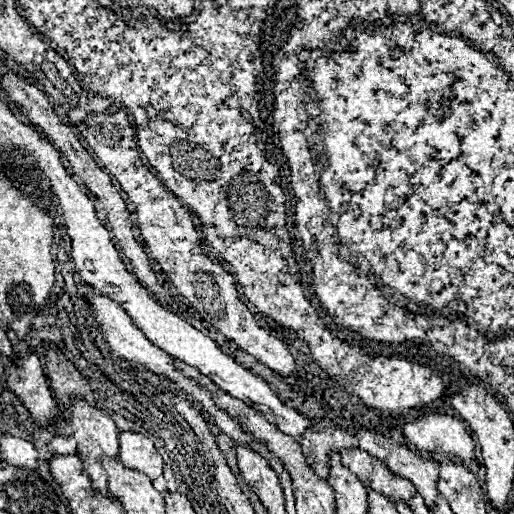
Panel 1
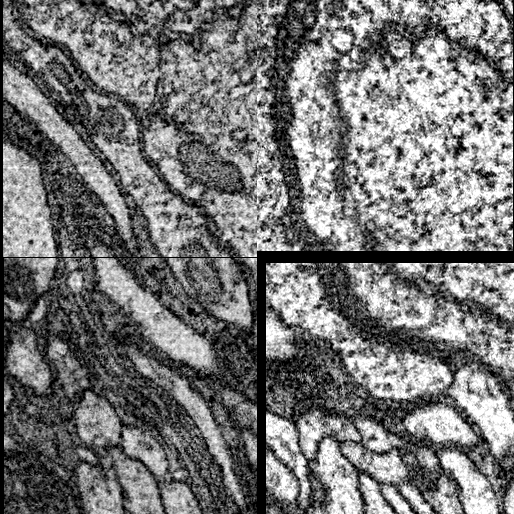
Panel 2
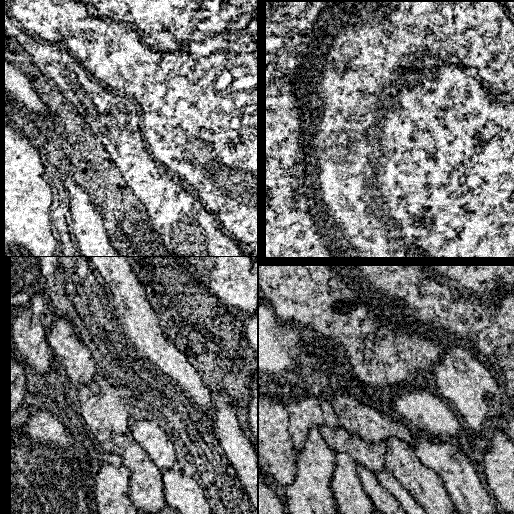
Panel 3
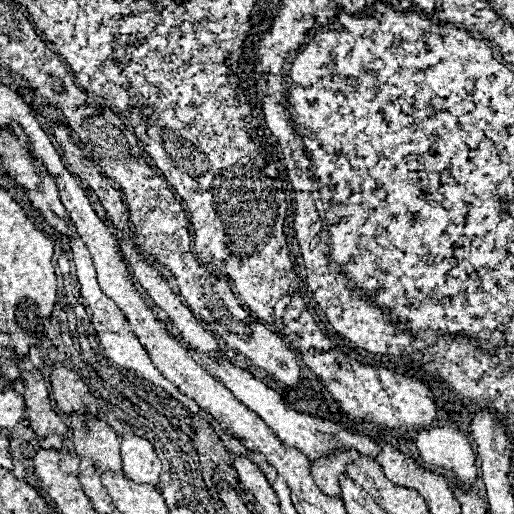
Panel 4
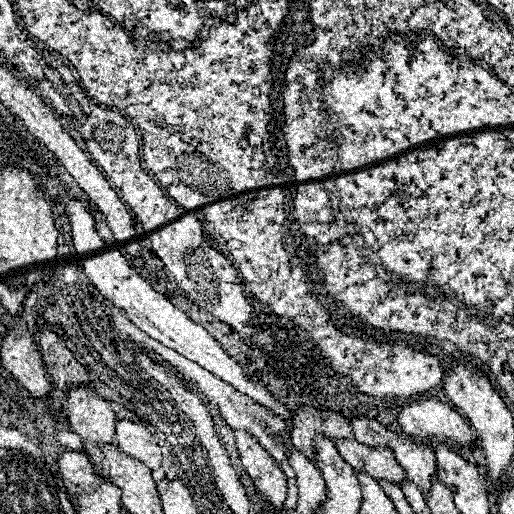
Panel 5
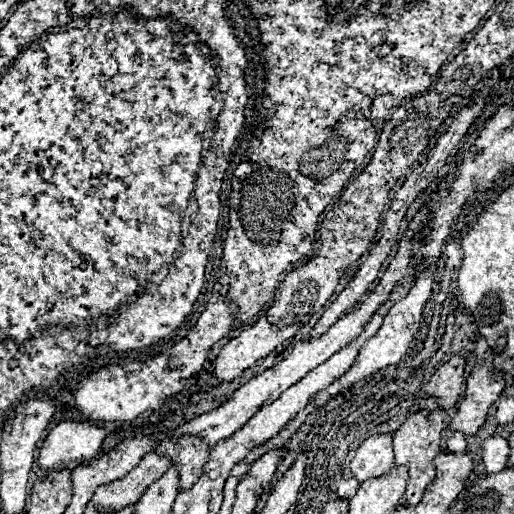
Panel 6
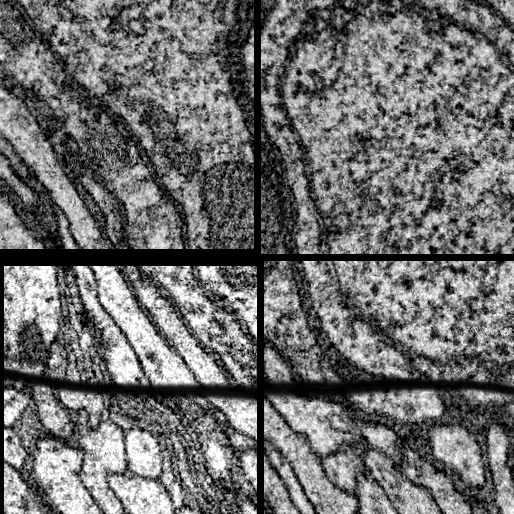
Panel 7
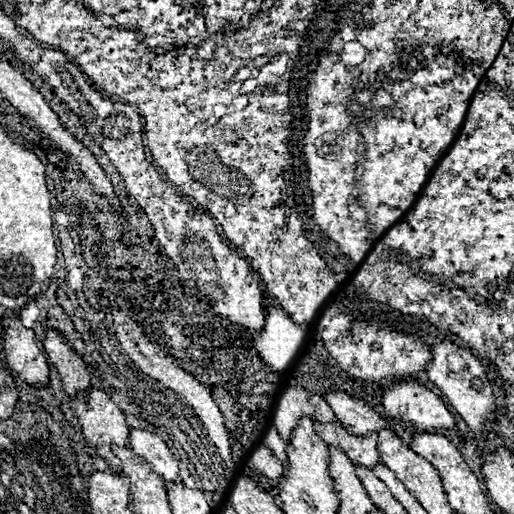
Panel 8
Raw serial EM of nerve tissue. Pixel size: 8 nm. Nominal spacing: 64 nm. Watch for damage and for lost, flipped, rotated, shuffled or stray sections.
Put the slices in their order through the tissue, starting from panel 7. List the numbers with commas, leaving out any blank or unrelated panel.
7, 4, 6, 1, 5, 2, 8, 3

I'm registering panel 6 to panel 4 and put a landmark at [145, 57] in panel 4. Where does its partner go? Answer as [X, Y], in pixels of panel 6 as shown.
[368, 57]

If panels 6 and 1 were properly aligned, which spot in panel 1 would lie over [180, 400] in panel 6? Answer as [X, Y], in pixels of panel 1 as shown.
[333, 400]

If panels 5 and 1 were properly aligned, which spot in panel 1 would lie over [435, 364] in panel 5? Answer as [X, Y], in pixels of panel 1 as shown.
[437, 371]

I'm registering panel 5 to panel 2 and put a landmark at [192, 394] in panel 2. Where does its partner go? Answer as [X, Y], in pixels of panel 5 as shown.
[185, 385]

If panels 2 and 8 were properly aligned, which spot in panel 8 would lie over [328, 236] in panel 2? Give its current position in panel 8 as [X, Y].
[336, 247]

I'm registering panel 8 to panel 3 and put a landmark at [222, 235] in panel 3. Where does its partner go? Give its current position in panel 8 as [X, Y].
[226, 242]

